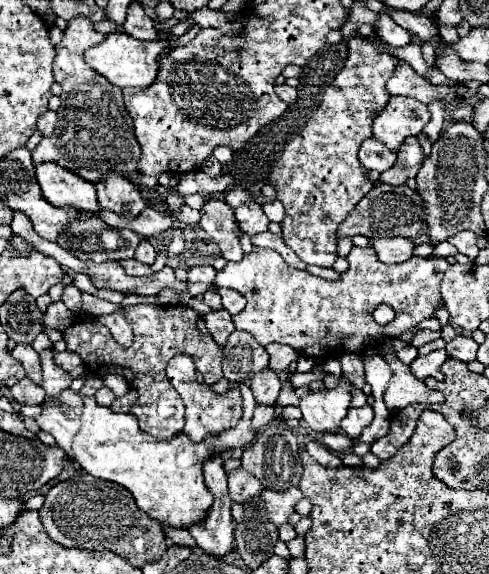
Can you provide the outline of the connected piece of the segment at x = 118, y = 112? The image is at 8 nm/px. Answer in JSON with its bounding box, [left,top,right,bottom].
[34,18,140,182]

